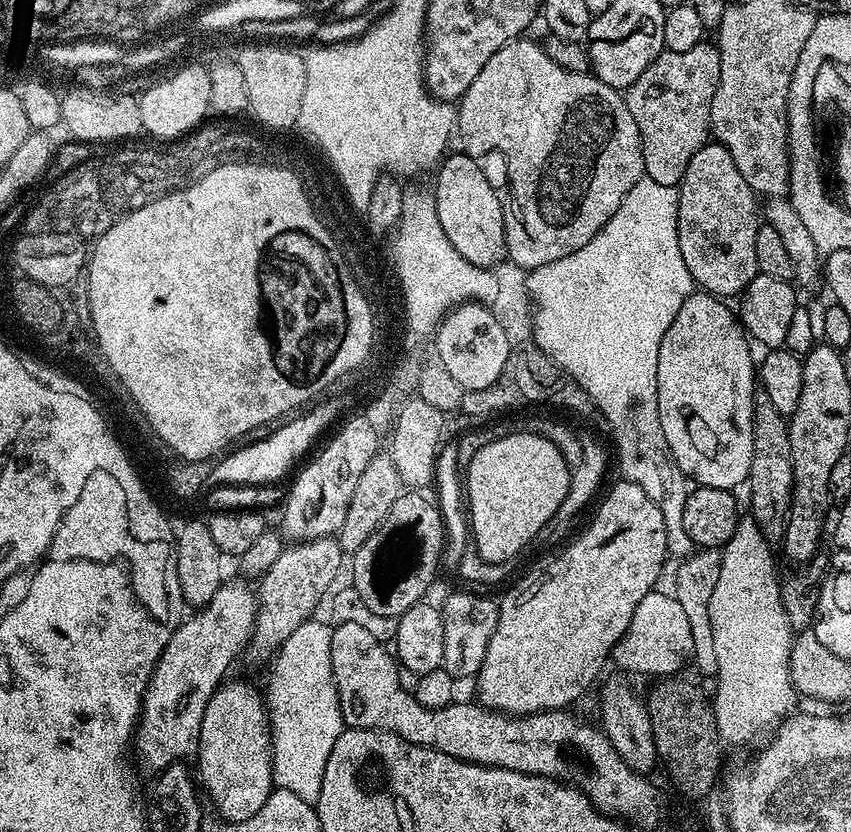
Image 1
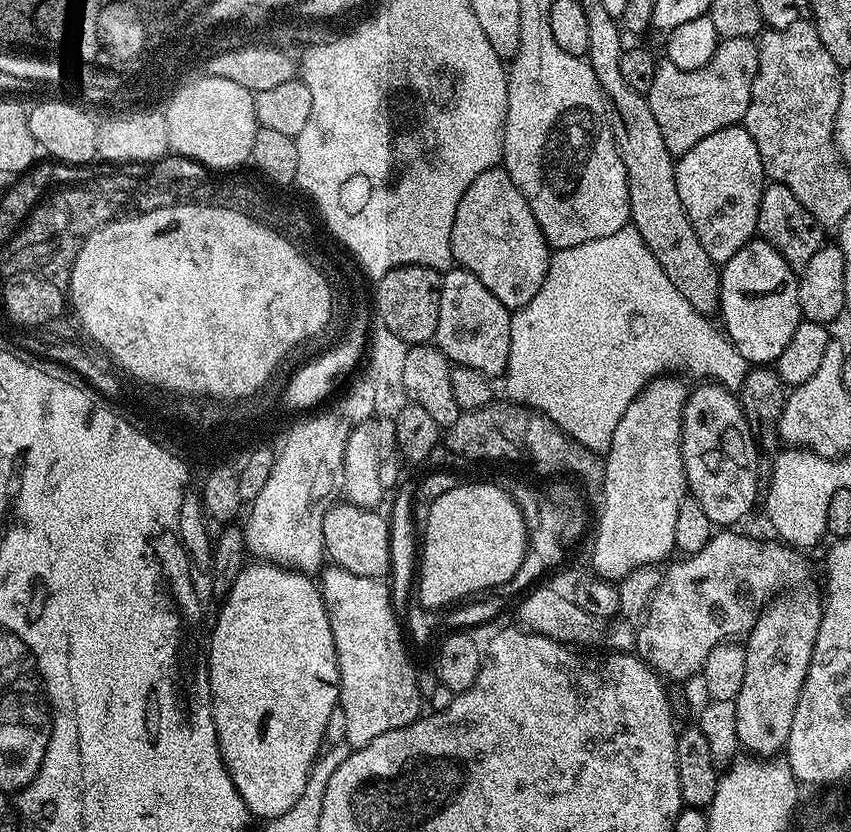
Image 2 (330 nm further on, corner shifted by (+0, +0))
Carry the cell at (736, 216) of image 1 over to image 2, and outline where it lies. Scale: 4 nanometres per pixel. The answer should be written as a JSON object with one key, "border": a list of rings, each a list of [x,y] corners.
{"border":[[[742,126],[723,128],[710,138],[702,138],[694,150],[675,161],[676,181],[678,182],[678,198],[682,198],[682,206],[688,212],[690,222],[712,259],[720,262],[734,255],[740,247],[753,239],[756,232],[756,208],[766,187],[766,177],[762,158],[758,154],[758,146],[754,146],[754,138]]]}

